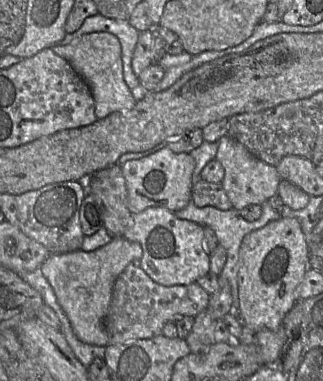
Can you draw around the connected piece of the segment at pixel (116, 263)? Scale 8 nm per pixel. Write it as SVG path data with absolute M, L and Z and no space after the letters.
M121 236L91 252L80 249L68 253L51 253L41 265L43 276L52 287L79 340L96 346L109 344L104 321L111 303L115 280L129 263L140 260L142 254L142 246L138 242Z

